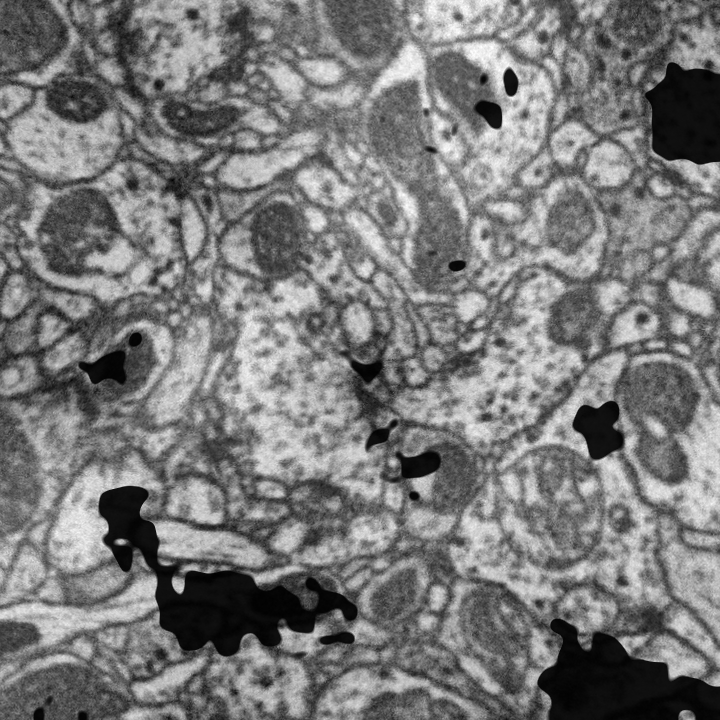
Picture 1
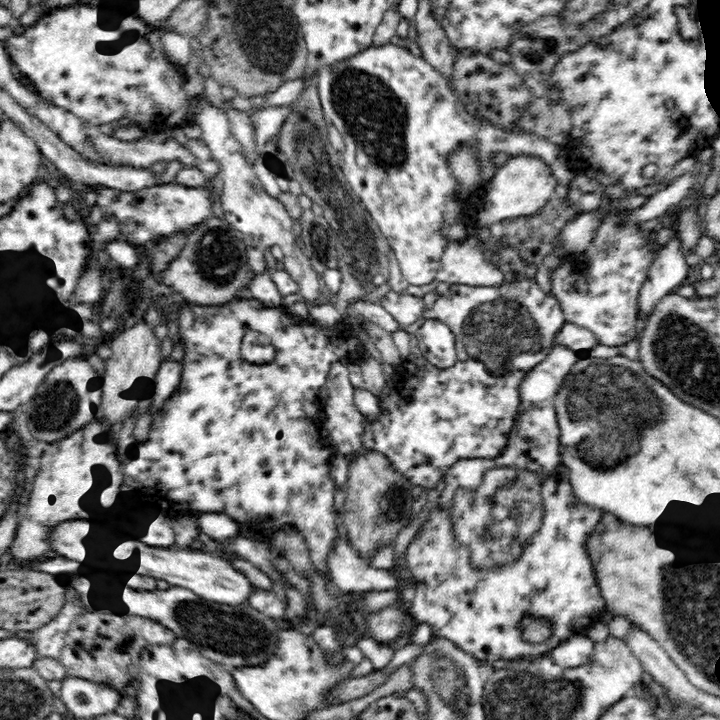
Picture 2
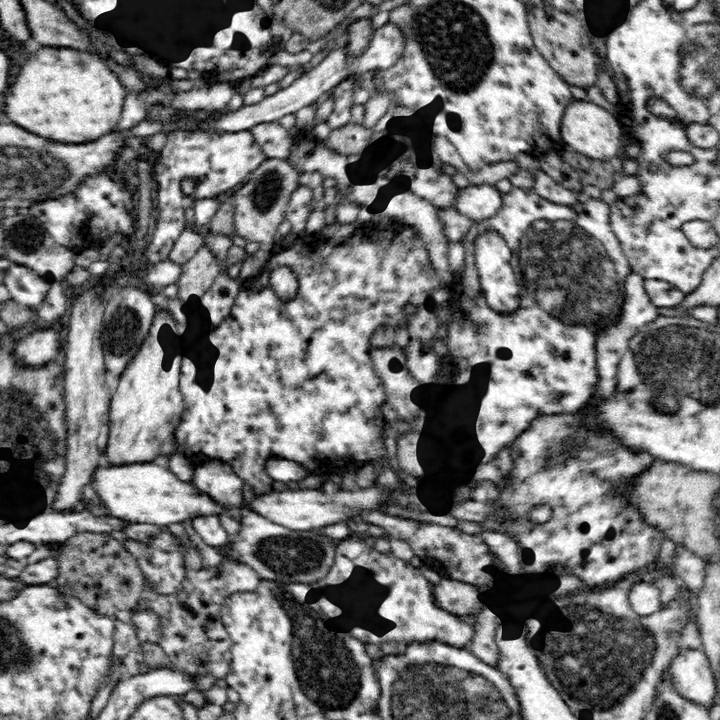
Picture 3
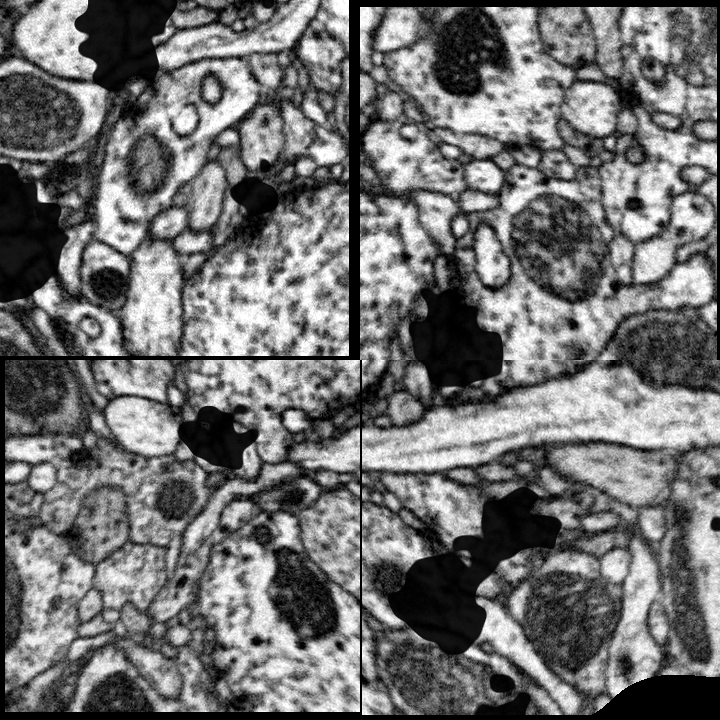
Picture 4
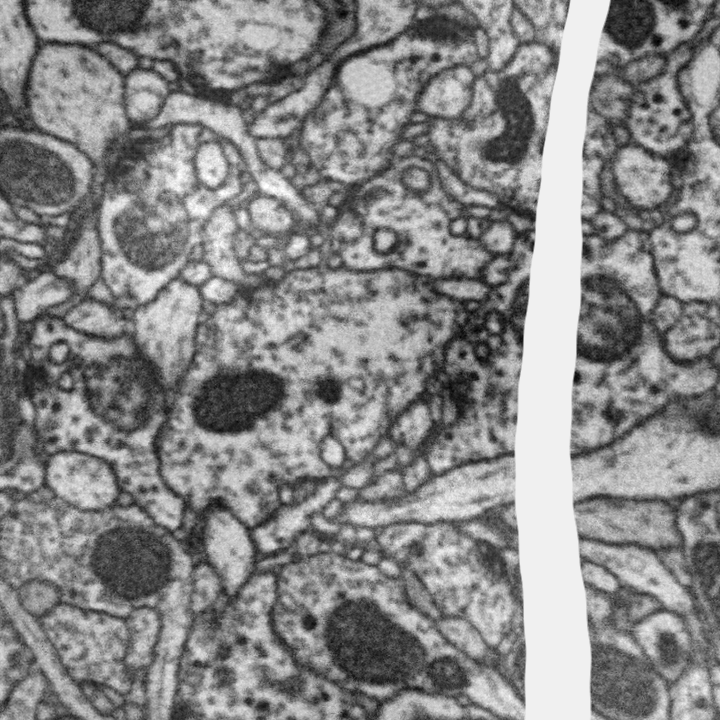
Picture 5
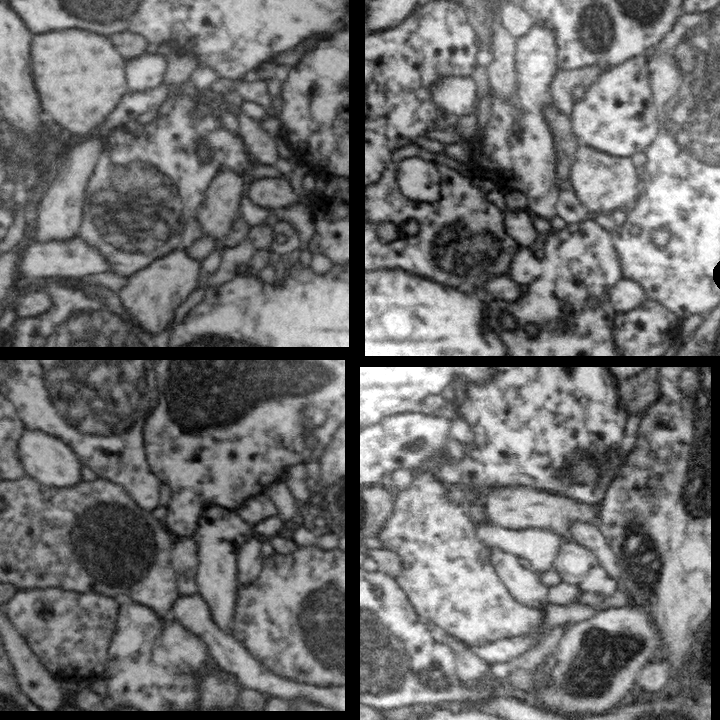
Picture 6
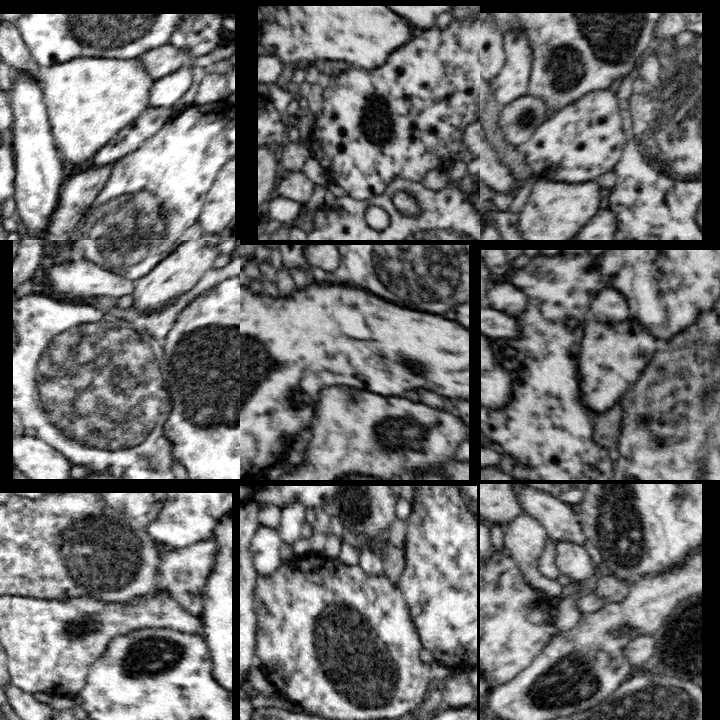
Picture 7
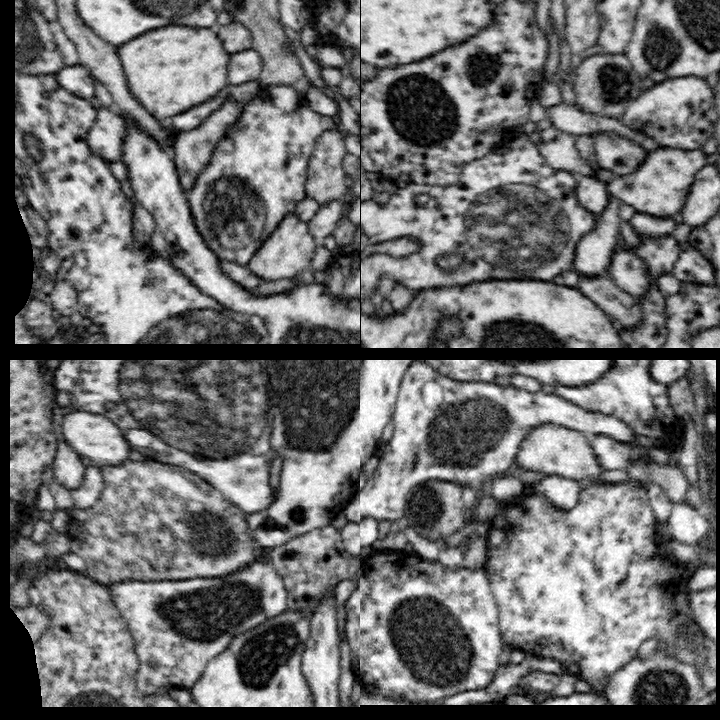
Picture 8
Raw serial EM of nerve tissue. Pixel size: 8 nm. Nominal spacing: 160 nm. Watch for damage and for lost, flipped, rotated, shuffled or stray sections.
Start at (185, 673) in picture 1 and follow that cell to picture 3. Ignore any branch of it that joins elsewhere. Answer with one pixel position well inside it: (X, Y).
(129, 692)

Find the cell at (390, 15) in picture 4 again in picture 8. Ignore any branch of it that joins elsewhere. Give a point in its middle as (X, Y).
(571, 119)

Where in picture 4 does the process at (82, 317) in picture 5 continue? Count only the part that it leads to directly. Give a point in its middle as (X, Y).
(105, 274)

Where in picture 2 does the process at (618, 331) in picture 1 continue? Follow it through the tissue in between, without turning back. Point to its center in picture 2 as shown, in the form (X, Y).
(575, 336)

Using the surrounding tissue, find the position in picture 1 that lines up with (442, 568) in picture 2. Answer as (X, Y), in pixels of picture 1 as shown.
(496, 531)

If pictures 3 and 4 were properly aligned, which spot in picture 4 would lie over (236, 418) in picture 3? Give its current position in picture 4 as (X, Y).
(249, 370)

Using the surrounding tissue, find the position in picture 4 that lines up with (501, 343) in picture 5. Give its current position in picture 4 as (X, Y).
(513, 266)

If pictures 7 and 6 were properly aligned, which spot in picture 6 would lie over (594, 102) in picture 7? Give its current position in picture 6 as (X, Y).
(626, 79)

